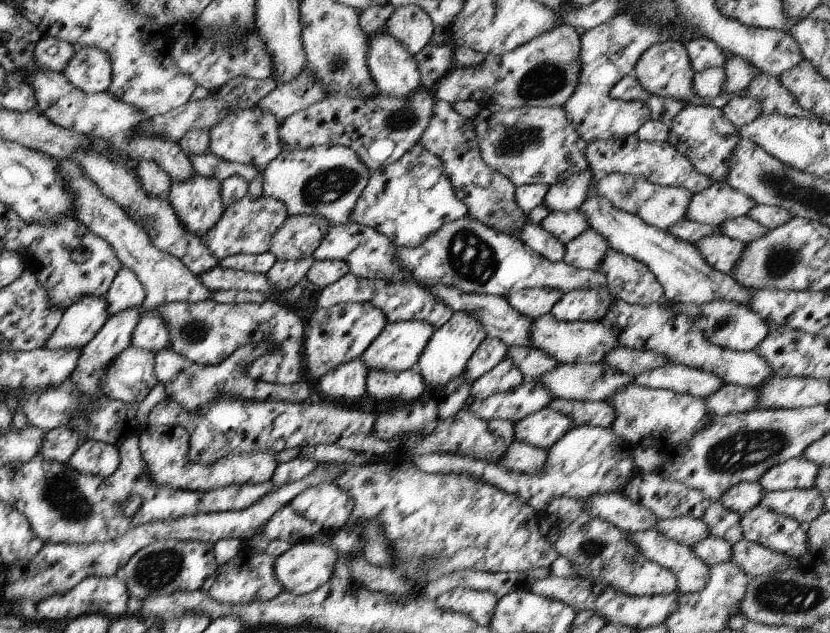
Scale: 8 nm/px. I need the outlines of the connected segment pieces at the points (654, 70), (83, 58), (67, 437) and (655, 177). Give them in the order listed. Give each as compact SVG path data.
M679 40L659 42L647 48L645 53L637 60L631 74L635 76L639 85L646 92L659 97L678 99L689 105L708 105L709 107L721 109L726 103L729 103L733 96L744 96L747 91L747 87L745 87L743 90L737 90L737 92L720 93L711 101L703 101L695 97L690 88L691 80L695 73L691 69L683 43L679 42Z
M93 46L73 48L75 50L65 64L62 76L70 86L84 94L104 92L109 87L111 77L109 56Z
M65 426L56 427L45 432L38 453L45 460L67 463L80 444L81 441L74 431Z
M635 134L624 138L596 139L586 143L583 155L589 170L596 176L610 173L638 175L652 184L663 187L680 187L689 190L691 193L703 191L711 184L708 177L695 172L687 158L677 152L675 148L672 148L666 141L639 141Z

